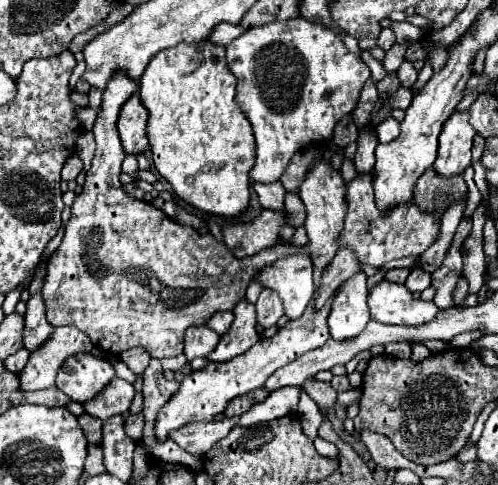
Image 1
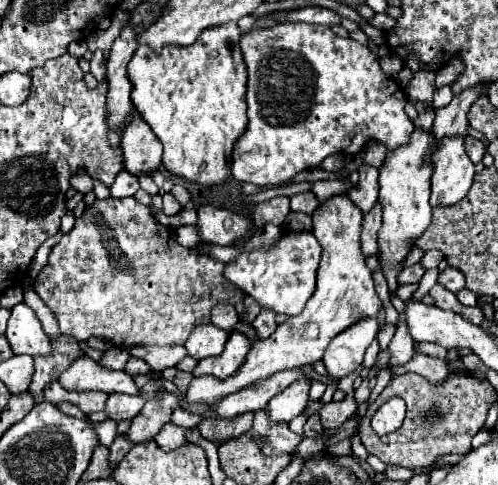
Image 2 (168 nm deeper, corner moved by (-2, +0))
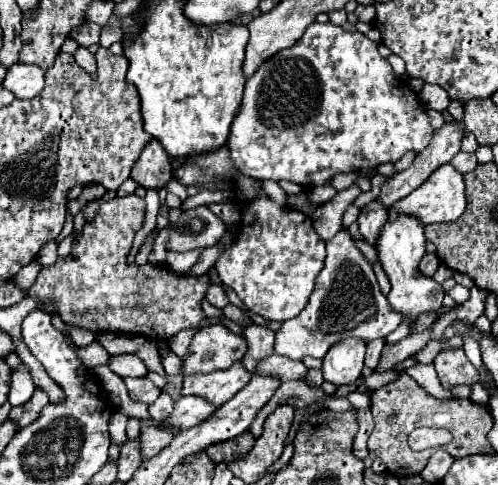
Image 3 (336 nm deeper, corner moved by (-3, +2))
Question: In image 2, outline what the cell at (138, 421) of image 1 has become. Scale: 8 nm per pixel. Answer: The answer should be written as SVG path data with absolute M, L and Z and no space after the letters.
M117 436L115 442L109 448L109 466L115 468L125 458L125 454L129 452L129 448L131 448L129 446L129 440L125 436Z

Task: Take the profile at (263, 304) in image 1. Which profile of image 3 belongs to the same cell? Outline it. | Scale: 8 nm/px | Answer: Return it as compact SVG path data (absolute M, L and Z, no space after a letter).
M250 324L244 328L244 338L250 346L250 350L246 352L244 356L244 366L246 370L252 370L256 368L256 364L268 356L268 354L274 354L272 346L274 346L274 332L268 328L268 326L258 326L258 324Z

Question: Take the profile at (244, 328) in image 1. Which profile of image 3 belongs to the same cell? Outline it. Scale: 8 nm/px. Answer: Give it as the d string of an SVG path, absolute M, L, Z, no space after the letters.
M236 360L228 370L184 376L182 394L202 396L214 406L222 406L222 402L228 402L238 390L242 390L242 386L246 386L246 382L250 382L250 378L252 374L244 368L242 360Z

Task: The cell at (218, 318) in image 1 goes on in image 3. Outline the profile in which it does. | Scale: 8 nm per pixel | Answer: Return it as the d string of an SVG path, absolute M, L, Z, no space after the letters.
M212 284L210 288L208 288L208 292L206 292L206 298L208 298L208 302L212 304L212 306L216 306L216 308L226 308L228 304L230 304L230 300L228 300L228 296L226 296L226 292L220 288L220 286L216 286L216 284Z

